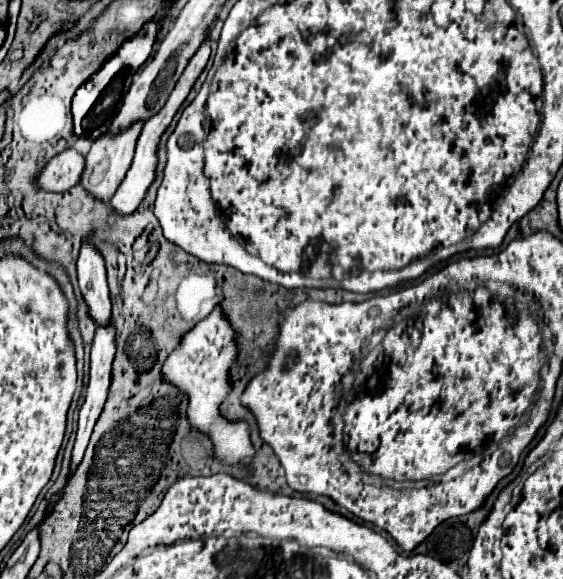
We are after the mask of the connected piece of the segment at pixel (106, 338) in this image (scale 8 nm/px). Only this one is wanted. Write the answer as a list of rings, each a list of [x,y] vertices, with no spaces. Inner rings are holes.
[[[109,322],[109,328],[97,328],[93,346],[91,346],[91,378],[87,384],[85,402],[79,410],[79,428],[77,428],[77,440],[75,440],[75,448],[73,448],[71,468],[75,468],[81,462],[89,436],[93,432],[93,426],[105,406],[107,390],[111,384],[111,364],[113,364],[115,348],[117,346],[115,346],[113,322]]]

